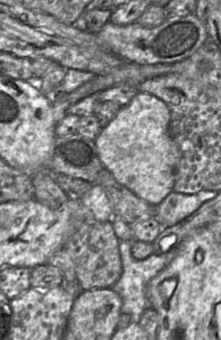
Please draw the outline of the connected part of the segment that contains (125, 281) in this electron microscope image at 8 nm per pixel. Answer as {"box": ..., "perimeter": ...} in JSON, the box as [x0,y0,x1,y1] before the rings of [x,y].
{"box":[111,241,176,323],"perimeter":[[[119,241],[123,271],[111,288],[122,298],[121,313],[128,314],[131,323],[138,323],[144,311],[152,308],[147,297],[149,282],[170,264],[176,255],[176,249],[137,260],[132,256],[131,248],[131,241]]]}

